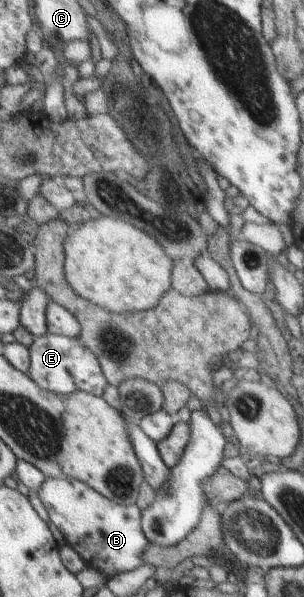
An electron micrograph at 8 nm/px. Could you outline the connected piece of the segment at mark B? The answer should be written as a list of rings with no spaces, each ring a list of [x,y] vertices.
[[[46,478],[37,492],[50,521],[87,566],[104,573],[107,579],[128,572],[144,563],[141,557],[149,542],[141,527],[141,510],[137,505],[119,505],[86,483],[69,478]]]

